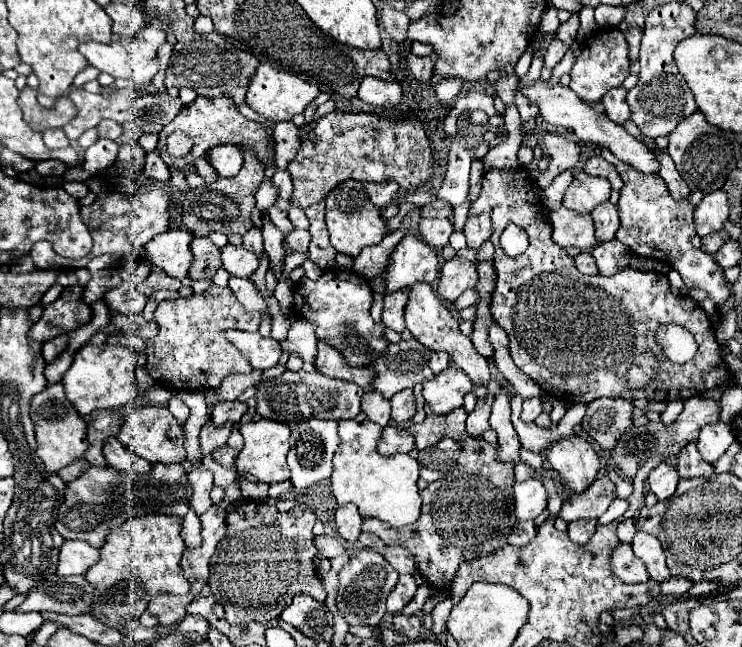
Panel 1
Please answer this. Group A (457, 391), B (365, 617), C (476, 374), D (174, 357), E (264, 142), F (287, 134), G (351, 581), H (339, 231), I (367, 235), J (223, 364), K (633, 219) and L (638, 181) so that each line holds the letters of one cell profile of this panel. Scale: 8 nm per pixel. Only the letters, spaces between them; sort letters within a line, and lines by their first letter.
A
B G
C
D J
E
F
H I
K L

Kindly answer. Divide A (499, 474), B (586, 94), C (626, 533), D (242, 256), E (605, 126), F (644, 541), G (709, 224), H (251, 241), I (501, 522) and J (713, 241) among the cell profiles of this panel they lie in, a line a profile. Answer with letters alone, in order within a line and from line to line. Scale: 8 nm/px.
A I
B
C
D
E
F
G
H
J

